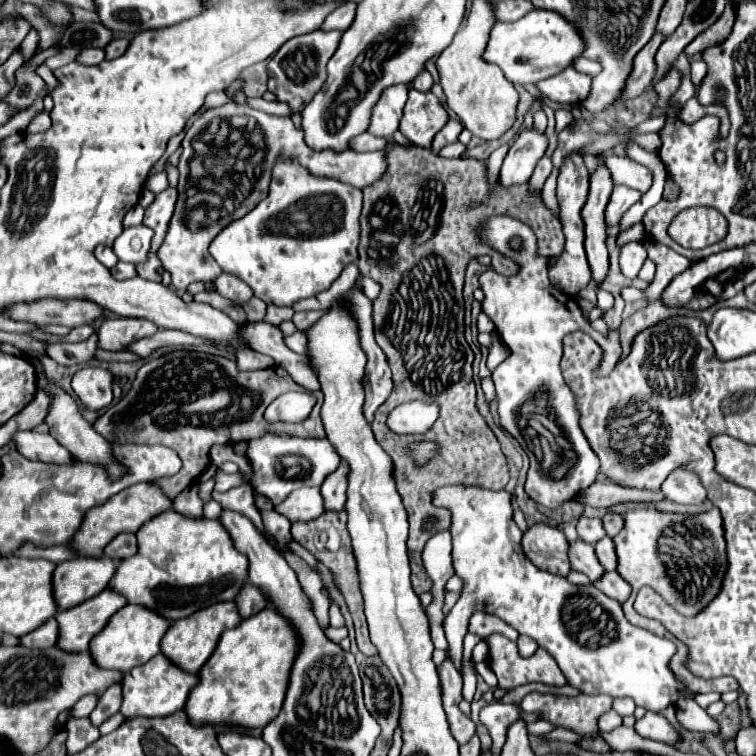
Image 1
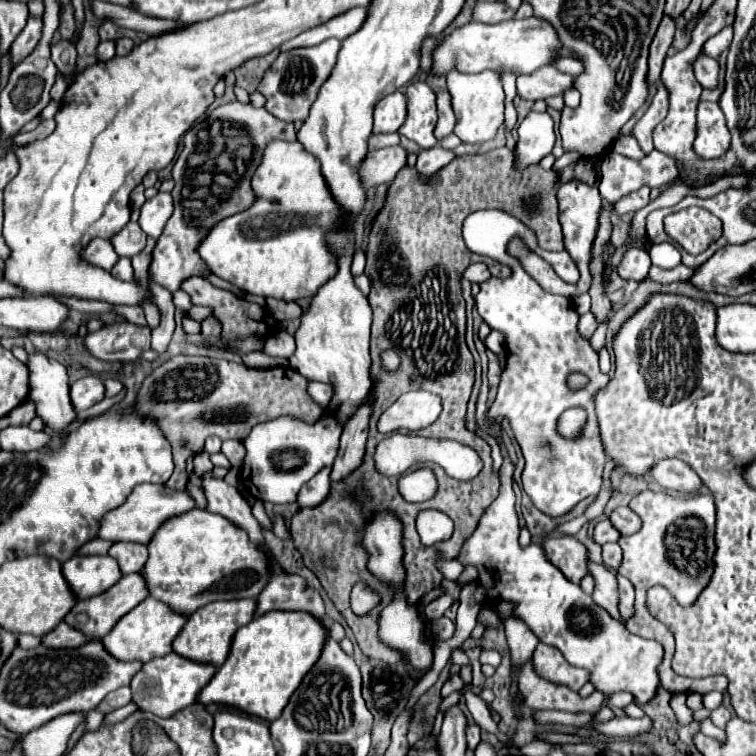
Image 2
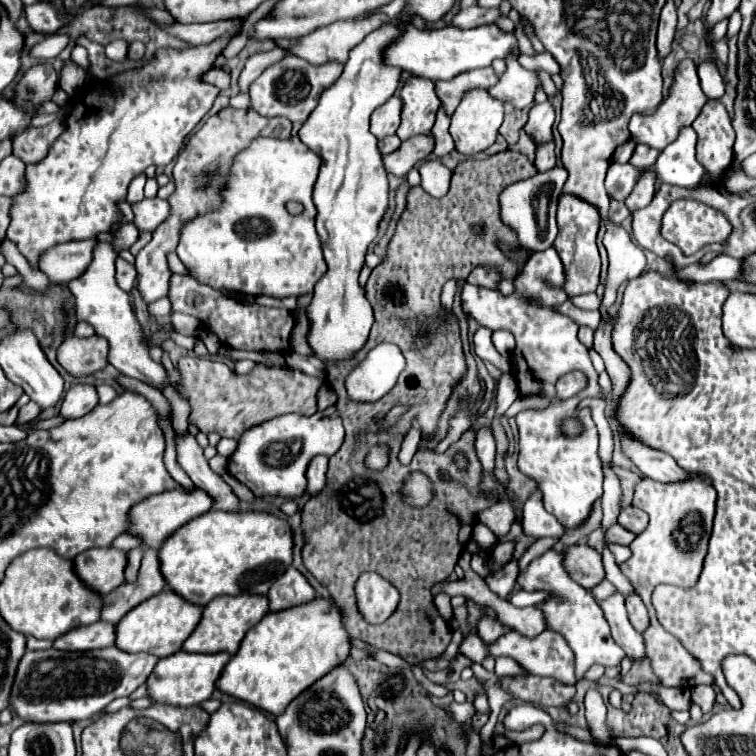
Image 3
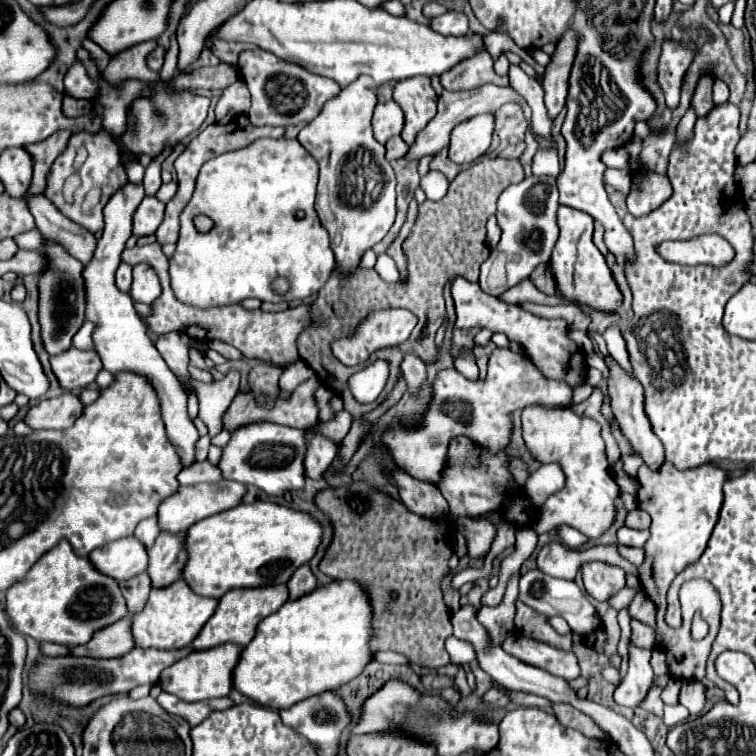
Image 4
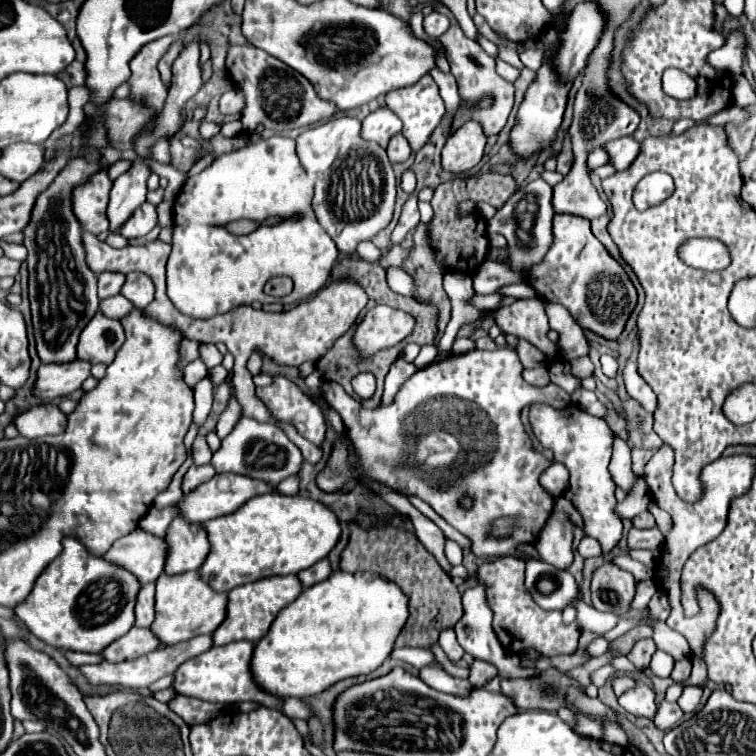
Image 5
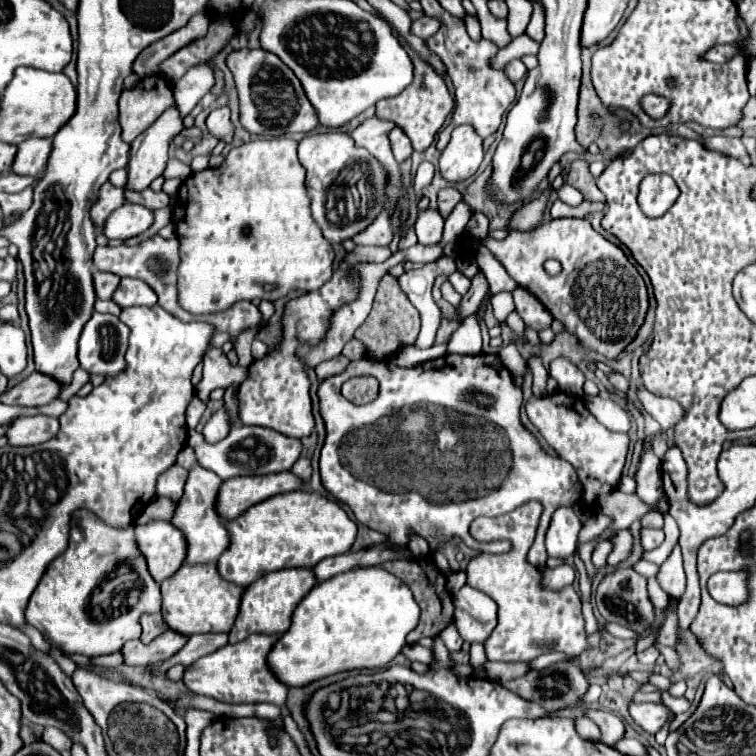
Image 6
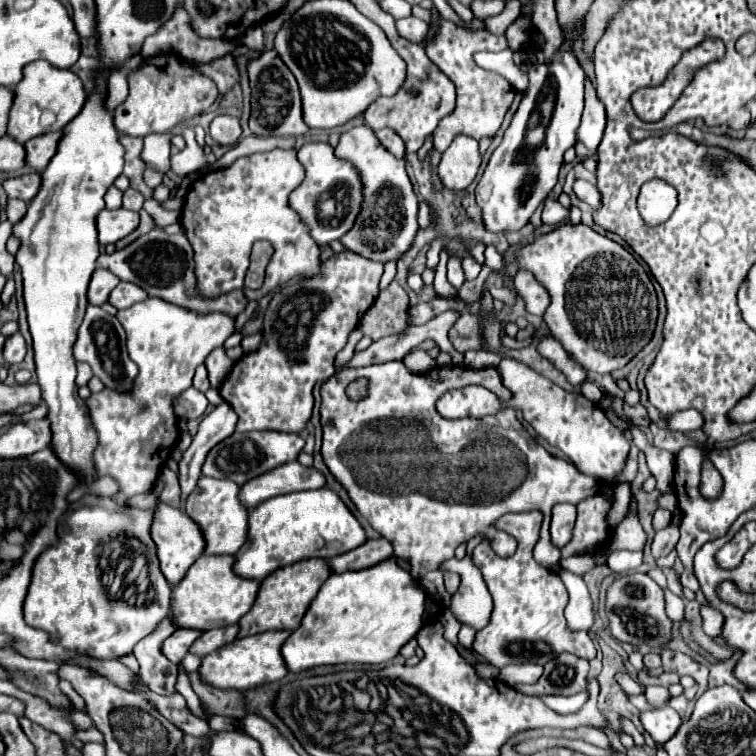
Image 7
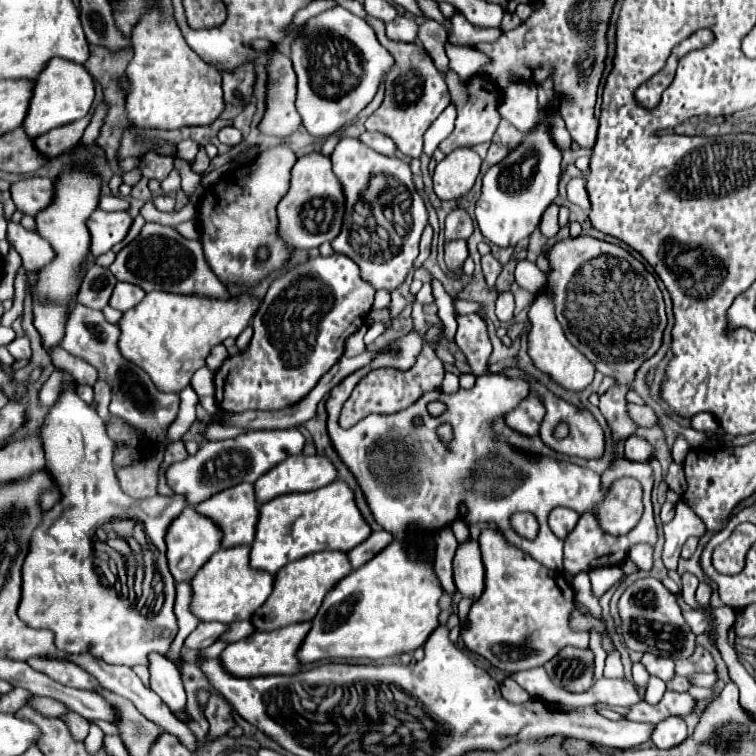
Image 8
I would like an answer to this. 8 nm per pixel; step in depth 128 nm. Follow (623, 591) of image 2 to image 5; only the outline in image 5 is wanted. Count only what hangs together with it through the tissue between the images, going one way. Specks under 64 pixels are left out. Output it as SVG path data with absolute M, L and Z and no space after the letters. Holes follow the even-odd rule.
M652 638L640 640L640 642L628 652L628 660L630 660L638 670L646 670L654 652L656 652L656 644L654 644Z

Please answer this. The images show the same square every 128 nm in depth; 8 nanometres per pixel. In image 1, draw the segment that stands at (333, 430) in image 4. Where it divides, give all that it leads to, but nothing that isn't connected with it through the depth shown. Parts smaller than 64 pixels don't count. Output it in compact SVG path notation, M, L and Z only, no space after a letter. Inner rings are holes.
M266 432L264 436L250 440L246 456L254 468L252 488L266 496L274 506L286 500L286 496L300 486L320 486L324 478L334 472L340 464L340 456L328 438L298 438L298 436L280 436Z

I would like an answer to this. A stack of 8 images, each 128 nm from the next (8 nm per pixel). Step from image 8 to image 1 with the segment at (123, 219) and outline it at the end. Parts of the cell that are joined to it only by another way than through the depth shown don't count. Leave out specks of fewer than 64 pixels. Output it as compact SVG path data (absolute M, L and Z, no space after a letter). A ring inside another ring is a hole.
M166 188L164 192L156 194L154 202L146 208L144 214L144 226L154 230L154 238L152 238L152 250L160 248L166 230L168 230L168 220L172 218L174 212L174 204L176 204L176 188Z

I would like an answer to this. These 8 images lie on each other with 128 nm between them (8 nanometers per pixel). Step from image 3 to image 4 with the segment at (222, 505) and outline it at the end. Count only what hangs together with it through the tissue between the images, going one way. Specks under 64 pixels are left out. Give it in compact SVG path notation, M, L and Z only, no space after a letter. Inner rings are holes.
M126 182L104 206L106 226L104 226L102 236L98 240L98 248L96 248L92 262L86 264L86 268L84 268L86 320L92 320L96 324L96 332L94 332L96 350L98 350L100 360L108 372L112 372L112 374L116 374L120 370L136 372L136 374L146 376L154 384L158 398L162 402L162 418L166 424L168 438L176 446L184 466L188 466L194 462L194 444L198 440L198 430L186 412L186 394L184 394L182 386L178 384L176 376L168 370L160 352L154 348L154 342L148 336L146 324L140 320L140 316L136 314L136 310L132 306L132 298L124 292L118 292L118 288L114 284L114 274L116 274L116 268L120 264L120 254L124 250L126 240L132 234L134 210L142 202L144 196L146 194L144 194L142 184Z

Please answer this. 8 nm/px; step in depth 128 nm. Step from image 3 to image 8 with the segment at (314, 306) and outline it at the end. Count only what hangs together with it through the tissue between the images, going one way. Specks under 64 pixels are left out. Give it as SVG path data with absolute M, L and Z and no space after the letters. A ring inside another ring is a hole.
M308 154L298 158L292 168L290 188L280 200L278 208L278 236L296 250L310 250L322 242L332 242L340 234L340 224L344 216L344 194L340 192L340 182L332 172L332 164L322 154Z

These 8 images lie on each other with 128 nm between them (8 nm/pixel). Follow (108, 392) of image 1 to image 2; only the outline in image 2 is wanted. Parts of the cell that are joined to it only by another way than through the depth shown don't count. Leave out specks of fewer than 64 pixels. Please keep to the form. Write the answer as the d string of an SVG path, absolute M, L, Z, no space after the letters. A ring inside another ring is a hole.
M86 376L70 386L70 400L76 412L88 410L104 398L104 384L96 376Z

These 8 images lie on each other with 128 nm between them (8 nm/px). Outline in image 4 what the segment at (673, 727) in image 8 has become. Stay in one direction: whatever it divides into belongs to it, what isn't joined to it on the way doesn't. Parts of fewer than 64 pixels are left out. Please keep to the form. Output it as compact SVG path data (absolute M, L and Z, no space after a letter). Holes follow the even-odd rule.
M630 644L628 650L630 650L628 672L626 672L622 684L616 688L614 700L620 706L636 708L636 706L640 706L646 700L648 690L650 690L652 680L654 680L654 672L650 668L652 650L644 652L642 648L632 648L632 644Z

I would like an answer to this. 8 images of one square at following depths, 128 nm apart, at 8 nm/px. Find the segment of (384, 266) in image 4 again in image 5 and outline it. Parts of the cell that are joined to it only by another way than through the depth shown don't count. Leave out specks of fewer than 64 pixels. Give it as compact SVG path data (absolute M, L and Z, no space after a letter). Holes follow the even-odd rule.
M388 268L388 286L406 296L416 296L416 282L404 268Z

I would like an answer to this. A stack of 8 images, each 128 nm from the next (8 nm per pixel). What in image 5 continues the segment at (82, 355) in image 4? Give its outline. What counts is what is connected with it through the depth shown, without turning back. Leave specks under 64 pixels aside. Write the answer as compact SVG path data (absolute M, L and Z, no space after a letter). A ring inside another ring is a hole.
M74 360L72 364L42 364L36 374L38 378L32 394L36 398L54 400L80 390L82 382L90 376L90 364L82 360Z

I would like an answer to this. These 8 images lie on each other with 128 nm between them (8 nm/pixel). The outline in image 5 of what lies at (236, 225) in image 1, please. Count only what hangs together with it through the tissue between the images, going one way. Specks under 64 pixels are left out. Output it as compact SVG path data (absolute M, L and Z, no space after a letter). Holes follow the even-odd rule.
M272 136L226 152L218 156L210 168L190 176L178 194L180 198L176 196L174 202L174 240L166 266L168 296L174 306L192 318L212 318L232 308L252 304L254 300L266 304L272 302L272 298L264 294L264 284L274 276L288 276L294 282L294 290L282 298L284 304L294 304L324 288L336 264L338 248L324 228L320 228L312 212L312 188L312 180L306 176L304 168L300 168L294 140L284 136ZM272 216L280 218L280 222L260 224L260 228L248 236L234 236L226 230L228 222L240 218L264 222Z

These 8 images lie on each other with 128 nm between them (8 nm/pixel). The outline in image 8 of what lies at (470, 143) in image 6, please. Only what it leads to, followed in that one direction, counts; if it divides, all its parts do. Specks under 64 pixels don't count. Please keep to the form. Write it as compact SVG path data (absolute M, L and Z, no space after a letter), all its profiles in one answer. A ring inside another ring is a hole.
M458 148L436 164L432 182L436 196L444 200L458 200L470 192L480 174L480 156L472 148Z

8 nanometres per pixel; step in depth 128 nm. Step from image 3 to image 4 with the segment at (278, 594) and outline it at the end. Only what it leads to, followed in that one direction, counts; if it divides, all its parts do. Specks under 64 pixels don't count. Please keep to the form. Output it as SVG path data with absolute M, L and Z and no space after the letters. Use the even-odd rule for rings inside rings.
M304 564L304 566L300 566L300 568L292 574L292 578L290 578L290 582L288 582L290 598L292 598L292 600L294 600L294 598L300 598L300 596L312 592L316 586L318 586L318 582L316 582L314 572L310 570L308 564Z

